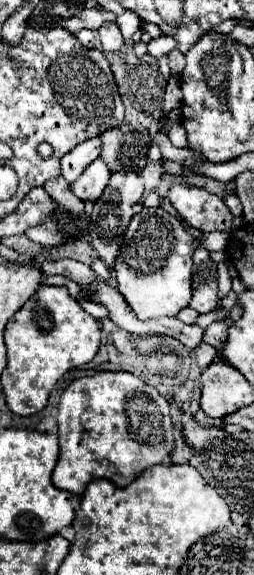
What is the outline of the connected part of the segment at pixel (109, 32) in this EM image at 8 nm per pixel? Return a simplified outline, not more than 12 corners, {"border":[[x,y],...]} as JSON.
{"border":[[114,21],[98,29],[104,51],[118,51],[124,45]]}

